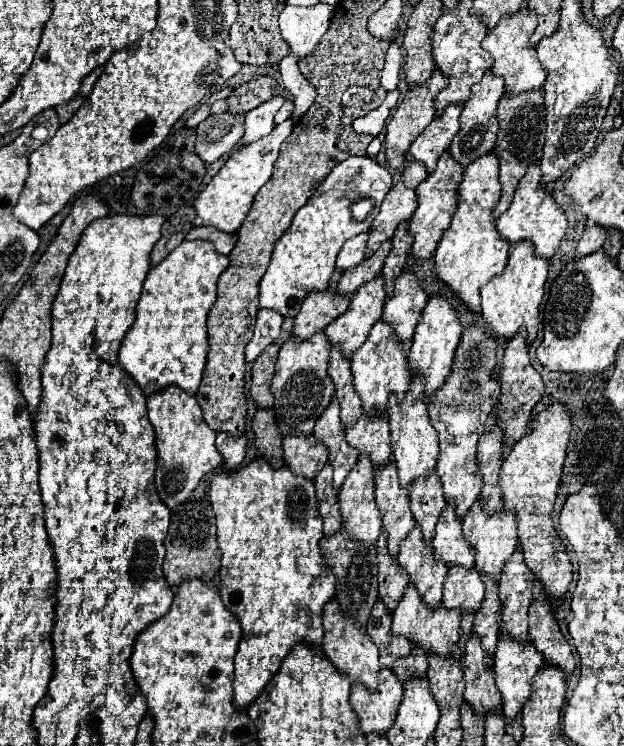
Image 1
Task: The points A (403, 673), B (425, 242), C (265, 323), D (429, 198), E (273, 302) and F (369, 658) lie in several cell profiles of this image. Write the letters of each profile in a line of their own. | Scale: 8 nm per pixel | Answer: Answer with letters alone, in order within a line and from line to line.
A
B D
C
E
F

